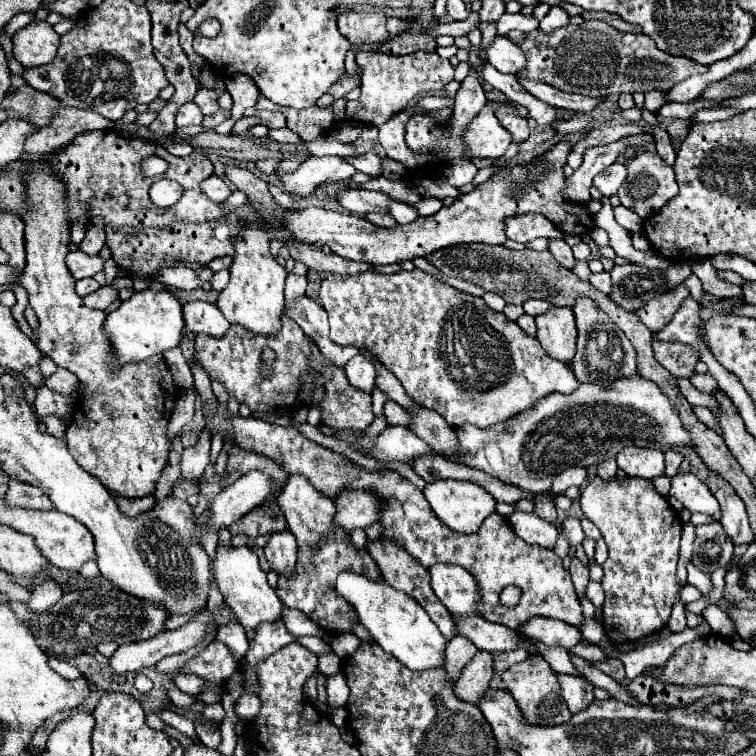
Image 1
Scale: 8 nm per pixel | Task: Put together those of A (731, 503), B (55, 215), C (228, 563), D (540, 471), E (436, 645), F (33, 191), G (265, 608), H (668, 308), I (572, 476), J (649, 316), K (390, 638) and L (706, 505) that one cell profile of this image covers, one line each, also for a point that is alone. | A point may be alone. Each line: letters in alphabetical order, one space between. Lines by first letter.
A
B F
C G
D
E K
H J
I
L

